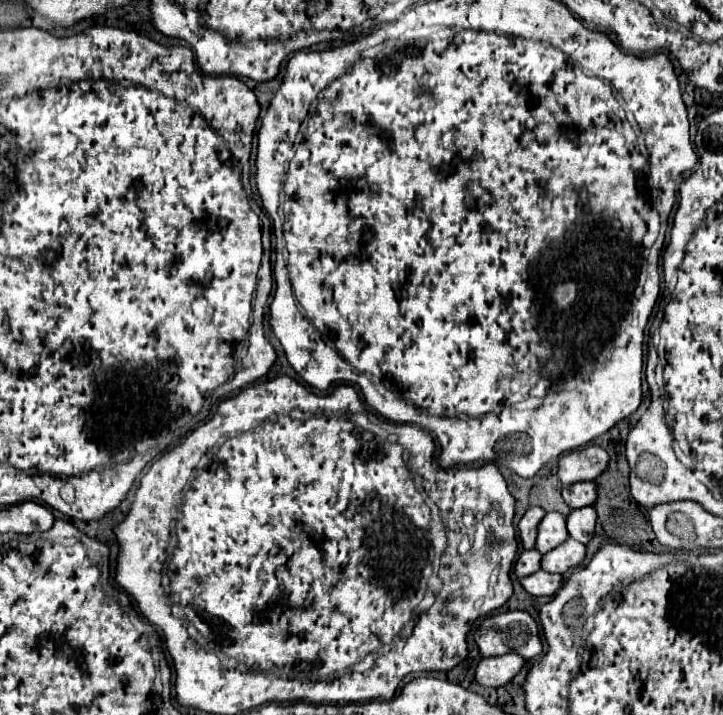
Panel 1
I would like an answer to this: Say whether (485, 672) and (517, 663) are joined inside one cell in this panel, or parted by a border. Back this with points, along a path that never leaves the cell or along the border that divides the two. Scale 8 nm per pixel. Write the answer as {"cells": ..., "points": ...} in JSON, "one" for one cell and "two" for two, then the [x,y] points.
{"cells":"one","points":[[491,672]]}

